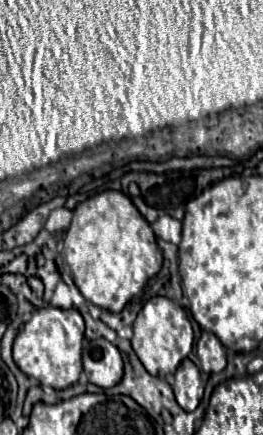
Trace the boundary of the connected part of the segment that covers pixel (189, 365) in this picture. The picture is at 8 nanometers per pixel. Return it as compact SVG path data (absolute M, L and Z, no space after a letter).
M183 359L175 373L175 397L185 411L195 411L204 395L205 384L201 379L199 367L191 359Z

